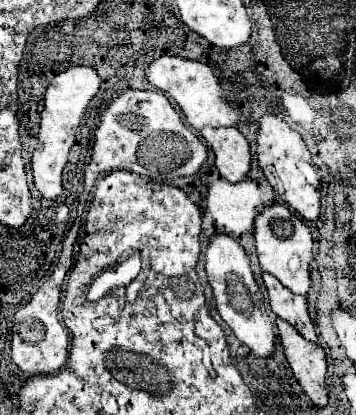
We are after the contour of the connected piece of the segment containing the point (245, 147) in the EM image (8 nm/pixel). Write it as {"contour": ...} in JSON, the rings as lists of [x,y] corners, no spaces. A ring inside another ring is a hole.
{"contour":[[[205,127],[201,135],[205,143],[211,147],[211,151],[215,153],[215,165],[219,173],[231,183],[245,179],[245,175],[251,169],[251,147],[247,139],[239,133],[239,129]]]}

